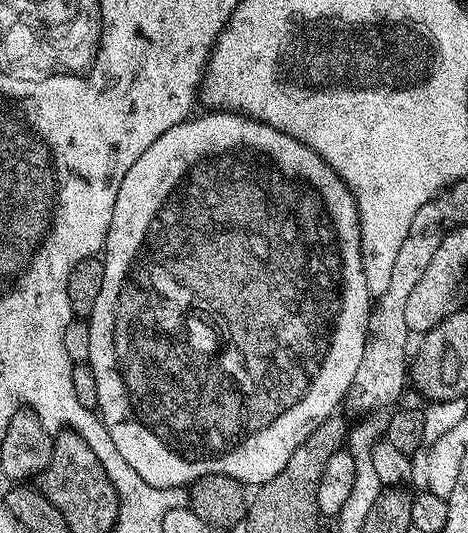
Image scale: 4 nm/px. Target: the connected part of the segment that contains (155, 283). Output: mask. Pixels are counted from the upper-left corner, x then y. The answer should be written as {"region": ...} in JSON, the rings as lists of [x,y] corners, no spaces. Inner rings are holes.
{"region":[[[204,111],[199,115],[193,115],[188,120],[170,127],[166,135],[158,135],[146,151],[142,151],[142,156],[130,171],[126,171],[126,179],[122,179],[122,187],[118,187],[118,199],[114,199],[114,215],[110,219],[110,231],[102,250],[102,260],[104,263],[104,278],[102,279],[102,291],[98,291],[98,303],[94,303],[94,311],[91,317],[87,318],[88,325],[88,357],[87,364],[91,365],[94,371],[94,380],[98,382],[98,403],[96,409],[101,417],[104,418],[106,431],[110,431],[110,439],[114,439],[114,447],[118,447],[118,455],[130,463],[134,471],[146,483],[150,483],[159,489],[180,489],[181,487],[191,486],[192,482],[202,479],[206,475],[230,475],[245,487],[259,487],[265,485],[286,463],[290,463],[290,455],[298,451],[298,447],[328,417],[337,412],[339,405],[345,404],[348,396],[348,389],[356,384],[358,367],[366,355],[364,344],[369,344],[368,321],[370,325],[370,313],[368,317],[368,288],[366,287],[366,275],[362,267],[362,243],[360,242],[360,212],[356,206],[354,195],[346,187],[343,179],[328,166],[326,159],[318,155],[306,143],[270,127],[266,123],[256,121],[252,117],[243,117],[241,113],[226,113],[223,111]]]}

